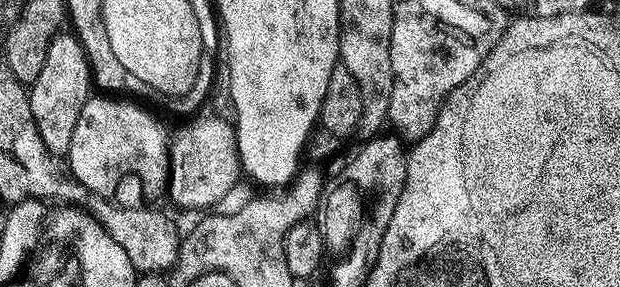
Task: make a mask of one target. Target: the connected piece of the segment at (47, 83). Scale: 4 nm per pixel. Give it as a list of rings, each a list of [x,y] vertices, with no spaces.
[[[62,33],[54,37],[47,51],[47,61],[43,61],[43,70],[35,77],[28,93],[31,117],[39,129],[39,137],[43,137],[43,145],[47,145],[52,155],[68,156],[75,121],[79,121],[79,113],[91,97],[89,62],[76,35]]]

